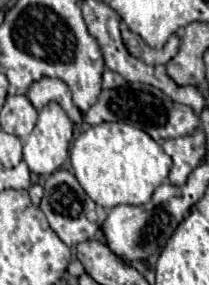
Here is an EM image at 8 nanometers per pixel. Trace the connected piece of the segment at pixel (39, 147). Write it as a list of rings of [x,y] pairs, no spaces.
[[[46,104],[32,134],[23,142],[23,160],[30,172],[38,176],[50,176],[68,158],[68,146],[72,140],[74,124],[60,108],[60,104]]]

